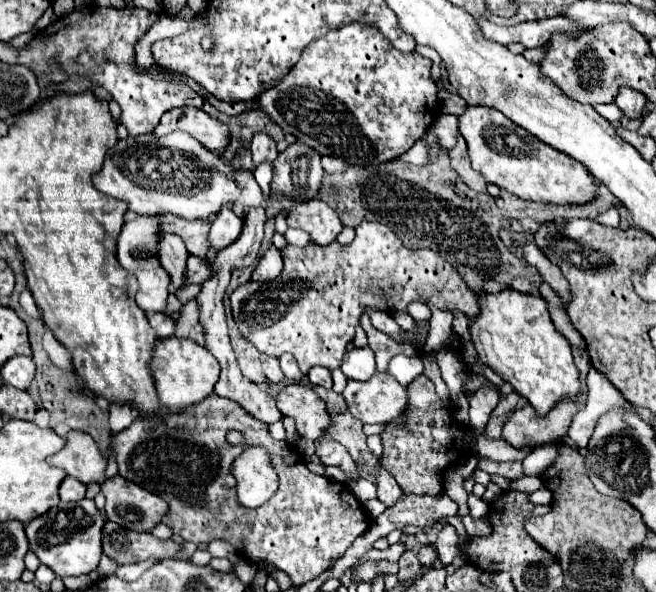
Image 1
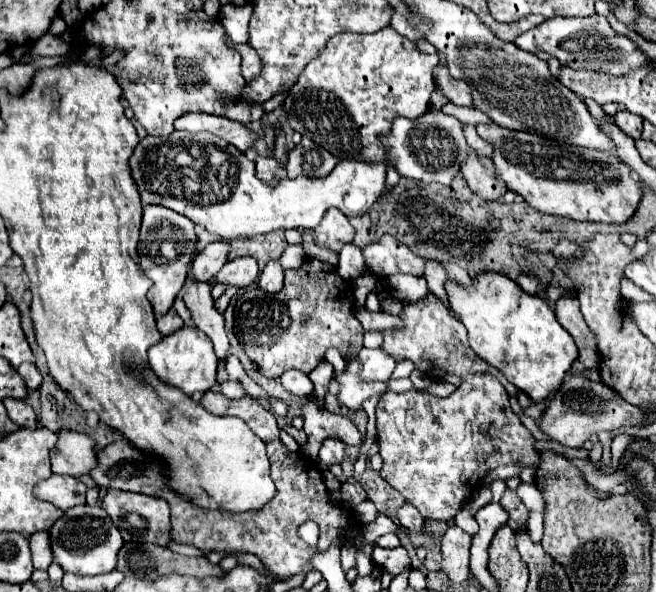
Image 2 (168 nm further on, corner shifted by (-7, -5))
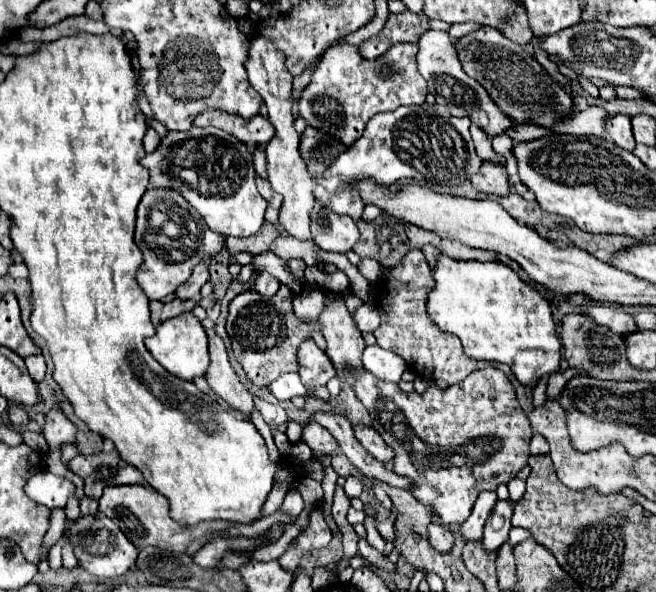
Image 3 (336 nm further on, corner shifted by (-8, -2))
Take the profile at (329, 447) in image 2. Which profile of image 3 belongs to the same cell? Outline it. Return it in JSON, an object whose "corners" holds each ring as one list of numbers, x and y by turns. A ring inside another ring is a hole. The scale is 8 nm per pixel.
{"corners":[[309,421,307,425,303,425,301,441,303,441,305,445,309,445,311,451,317,453,317,455,319,455,319,453,329,455,329,453,333,453,335,447,337,447,337,441,333,439,333,435,331,435,325,427,321,427,319,423,315,423,315,421]]}

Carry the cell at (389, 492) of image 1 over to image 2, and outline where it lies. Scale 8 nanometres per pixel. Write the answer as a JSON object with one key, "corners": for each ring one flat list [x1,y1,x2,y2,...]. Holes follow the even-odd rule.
{"corners":[[404,502,398,510,396,510,396,518,398,522,410,530,410,532,422,532,422,526,424,526,424,518,420,516,420,512,410,504,410,502]]}

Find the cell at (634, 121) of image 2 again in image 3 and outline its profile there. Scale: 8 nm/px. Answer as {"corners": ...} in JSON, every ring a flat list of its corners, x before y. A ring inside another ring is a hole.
{"corners":[[627,115,611,117,607,121,607,125,605,125,605,133,607,133,609,139,613,139,625,151,635,149,635,139,633,139,633,131,631,131,631,119]]}

